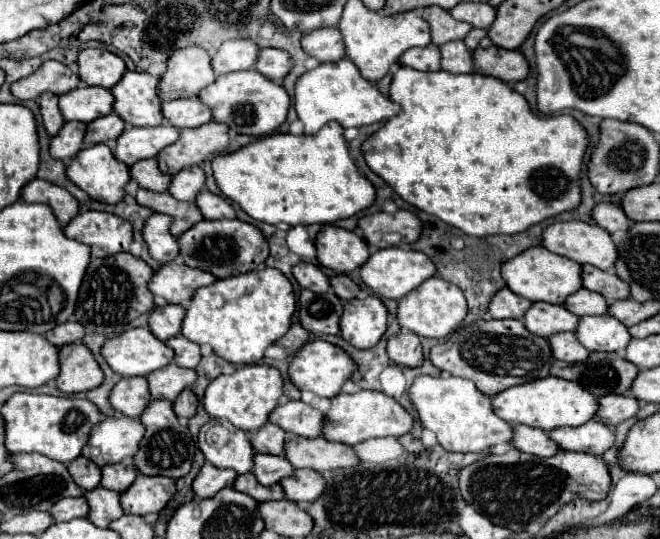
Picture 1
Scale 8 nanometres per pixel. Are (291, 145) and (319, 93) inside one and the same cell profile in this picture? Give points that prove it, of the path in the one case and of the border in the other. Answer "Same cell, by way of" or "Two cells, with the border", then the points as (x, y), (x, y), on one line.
Two cells, with the border (304, 134), (316, 134), (328, 122), (338, 122), (345, 129)

